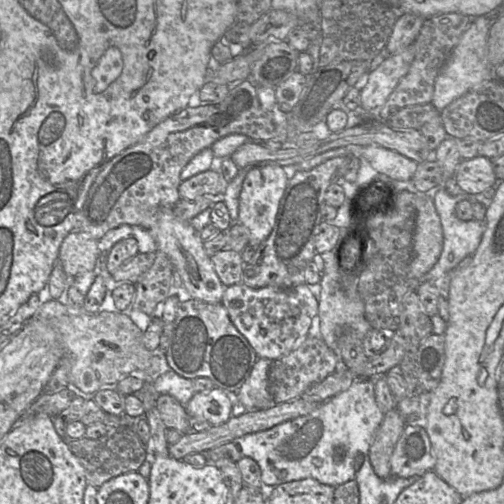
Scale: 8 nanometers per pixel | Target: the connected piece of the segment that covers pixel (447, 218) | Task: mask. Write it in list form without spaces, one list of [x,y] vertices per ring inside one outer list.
[[[439,187],[431,195],[442,226],[443,248],[438,261],[432,267],[432,269],[423,277],[422,281],[431,281],[433,283],[438,283],[463,259],[471,256],[476,251],[485,231],[485,222],[483,221],[477,221],[475,219],[464,221],[459,219],[455,213],[456,205],[463,200],[471,201],[472,199],[474,199],[488,208],[492,200],[484,197],[482,193],[475,195],[467,194],[464,192],[460,194],[451,194],[444,187]]]

